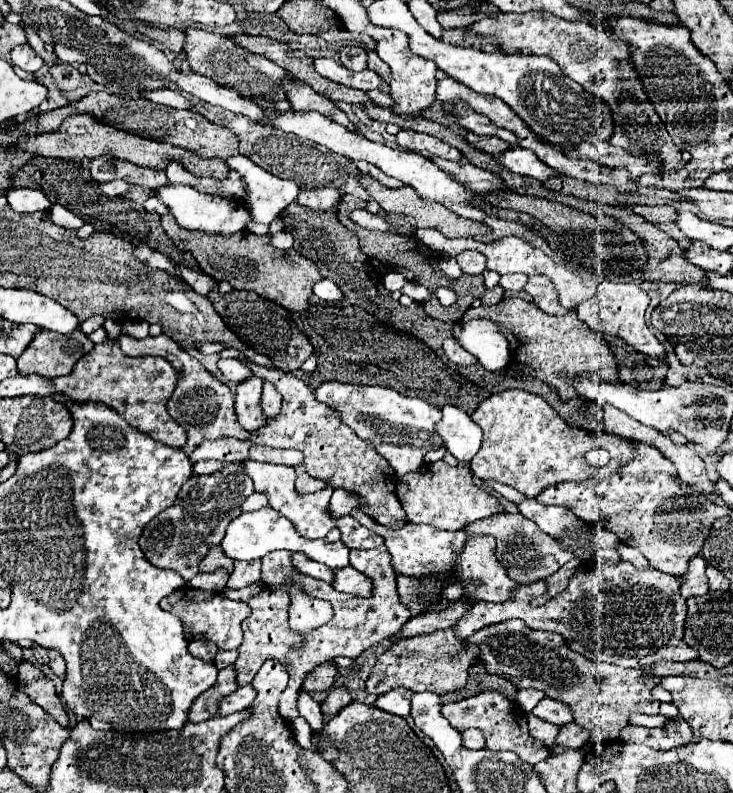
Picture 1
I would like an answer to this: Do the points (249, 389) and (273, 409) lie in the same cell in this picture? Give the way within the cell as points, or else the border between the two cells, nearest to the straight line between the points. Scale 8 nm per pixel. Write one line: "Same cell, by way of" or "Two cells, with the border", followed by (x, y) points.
Two cells, with the border (264, 380), (262, 392), (260, 392), (260, 410), (263, 410), (263, 413), (266, 415), (266, 417)

